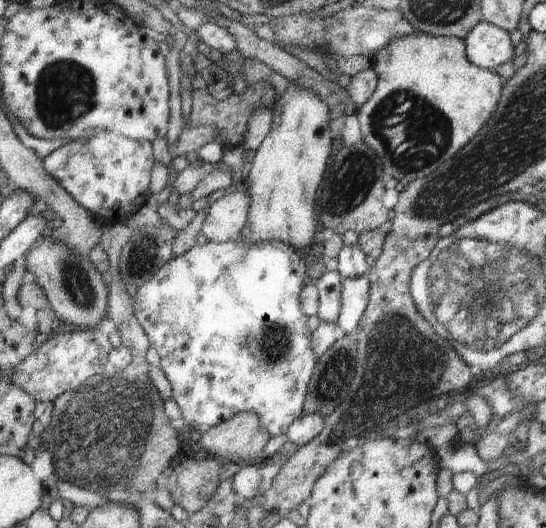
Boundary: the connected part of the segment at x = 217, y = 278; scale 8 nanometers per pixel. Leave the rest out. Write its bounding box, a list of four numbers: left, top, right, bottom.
[135,240,318,437]

